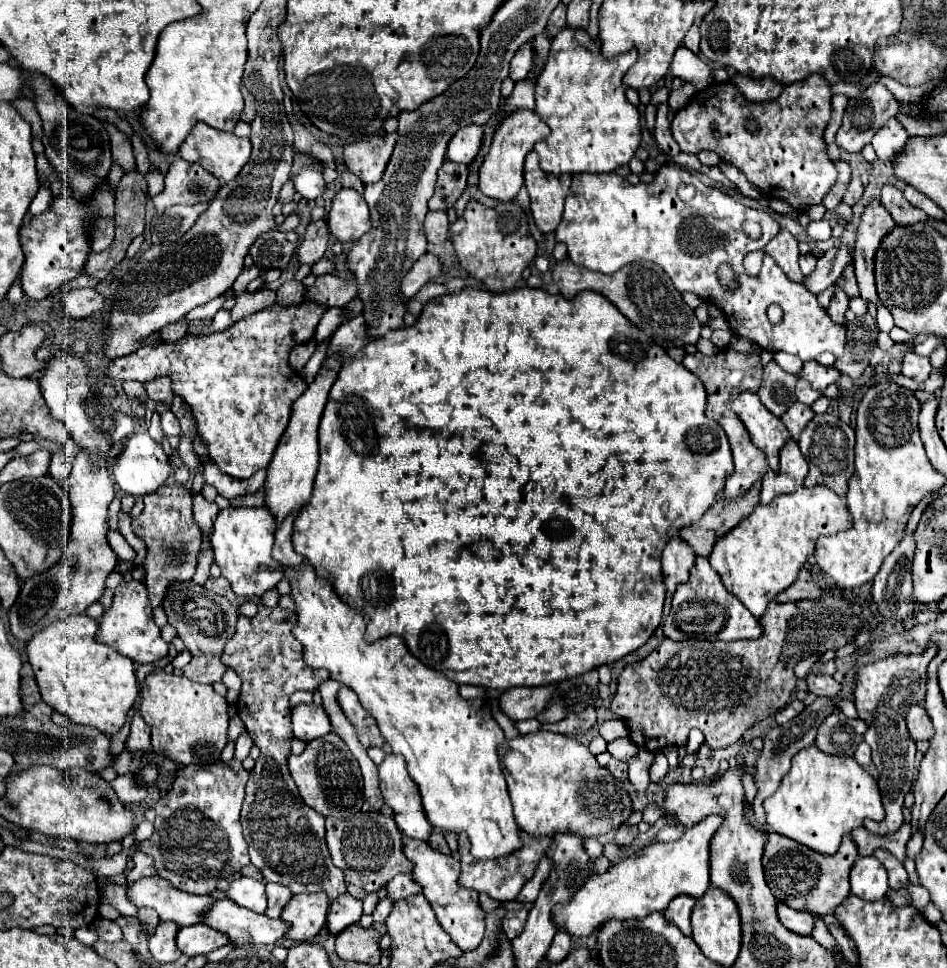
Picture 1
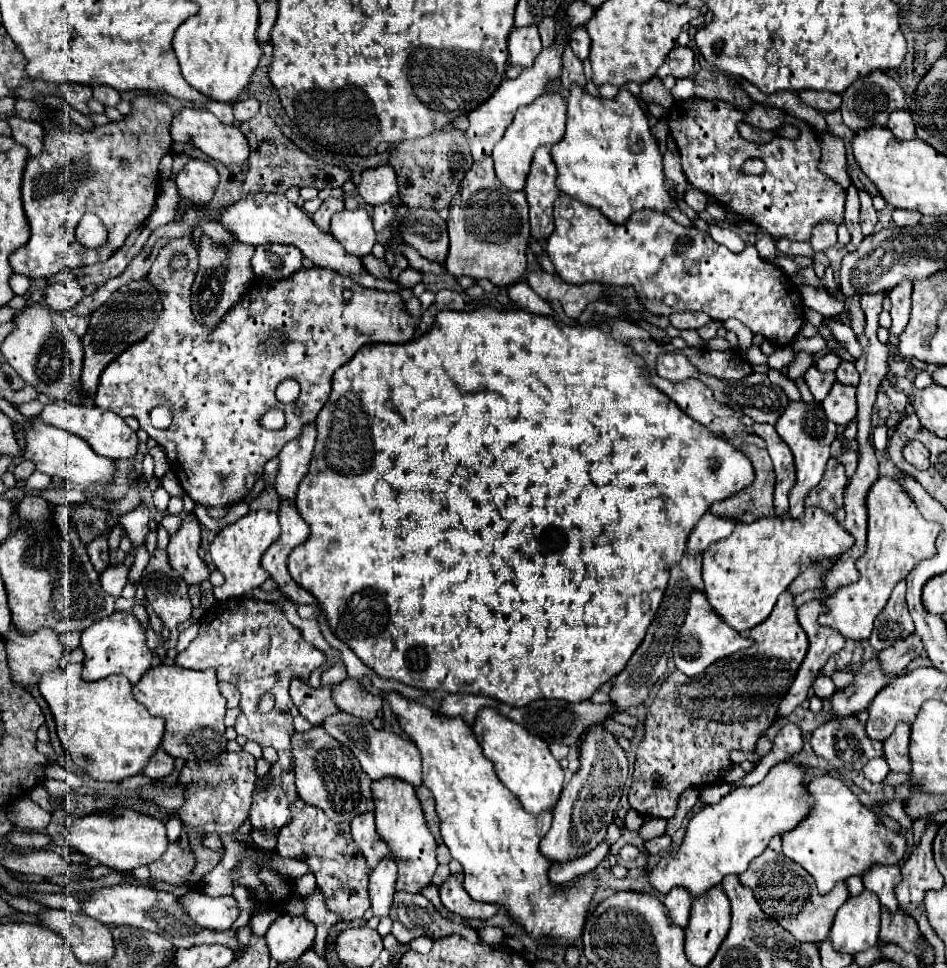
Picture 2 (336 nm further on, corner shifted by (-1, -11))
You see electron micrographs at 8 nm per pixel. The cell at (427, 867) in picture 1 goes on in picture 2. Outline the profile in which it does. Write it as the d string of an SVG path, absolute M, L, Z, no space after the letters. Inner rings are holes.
M386 778L386 780L374 782L372 792L374 792L374 804L376 804L376 810L374 810L376 832L388 844L398 864L396 890L412 892L412 894L422 892L422 888L426 888L432 882L432 876L438 868L438 860L436 860L436 842L426 828L426 820L424 820L420 802L416 798L416 790L404 780Z

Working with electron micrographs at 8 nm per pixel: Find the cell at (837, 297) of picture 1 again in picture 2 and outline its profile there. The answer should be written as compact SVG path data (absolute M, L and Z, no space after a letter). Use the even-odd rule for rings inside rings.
M842 360L840 366L836 368L836 378L842 380L844 384L852 384L852 386L856 386L856 384L858 384L858 372L856 372L854 362Z

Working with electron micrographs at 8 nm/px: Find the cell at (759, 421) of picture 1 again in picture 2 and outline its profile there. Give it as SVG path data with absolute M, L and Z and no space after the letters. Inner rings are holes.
M742 416L742 424L752 428L752 432L758 434L768 446L768 454L774 462L774 472L776 472L774 506L776 506L776 514L784 516L788 512L788 492L796 482L792 452L790 452L788 444L778 436L778 432L774 430L772 424L756 424L748 416Z

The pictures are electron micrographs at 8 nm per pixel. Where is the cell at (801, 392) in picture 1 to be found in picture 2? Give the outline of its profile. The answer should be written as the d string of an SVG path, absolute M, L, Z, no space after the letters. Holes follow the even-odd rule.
M812 366L812 368L806 372L804 380L806 380L812 396L816 398L816 402L822 402L824 396L828 394L828 388L830 388L832 382L836 380L836 376L834 376L834 372L824 374L824 372L820 372L816 366Z

